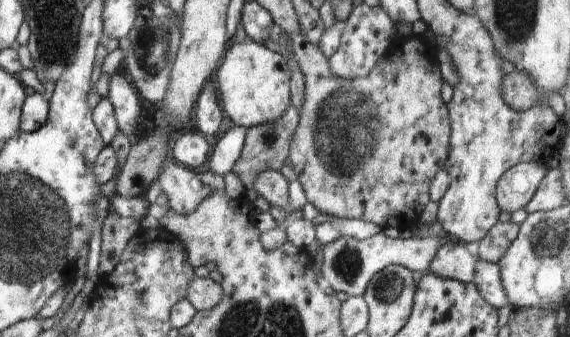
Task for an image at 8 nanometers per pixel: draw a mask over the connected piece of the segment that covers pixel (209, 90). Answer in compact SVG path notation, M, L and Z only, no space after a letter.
M207 82L200 91L197 98L197 105L194 107L193 116L197 121L199 133L205 137L213 135L219 129L225 113L222 113L222 106L215 86Z

